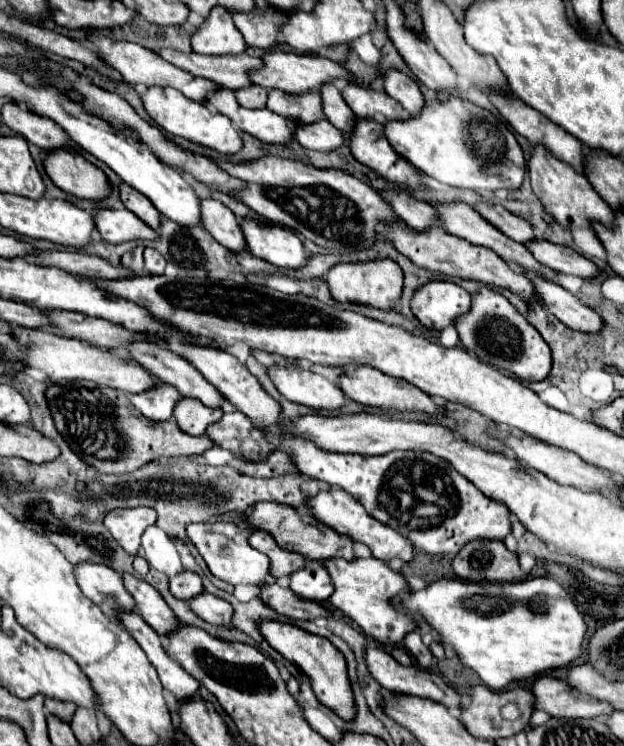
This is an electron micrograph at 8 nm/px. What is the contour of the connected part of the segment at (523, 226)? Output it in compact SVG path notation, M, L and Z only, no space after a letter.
M477 204L475 210L481 212L481 216L489 224L493 224L497 230L501 230L511 240L521 242L521 244L529 244L529 242L535 240L533 226L527 220L507 212L503 206L497 206L497 204Z

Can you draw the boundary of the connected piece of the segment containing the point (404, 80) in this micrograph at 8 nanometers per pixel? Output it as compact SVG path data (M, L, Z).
M389 70L383 76L383 84L385 84L385 92L393 100L397 100L411 116L421 114L421 110L425 108L425 100L419 86L409 76L397 70Z

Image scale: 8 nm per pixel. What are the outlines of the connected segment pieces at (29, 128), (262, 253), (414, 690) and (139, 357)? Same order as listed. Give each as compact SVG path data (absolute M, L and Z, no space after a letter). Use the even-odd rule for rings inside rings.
M9 102L1 110L3 122L19 136L23 136L27 142L43 148L43 150L59 150L69 146L69 134L51 118L29 114L29 110L17 106L15 102Z
M247 220L241 224L241 230L247 240L247 250L257 258L293 270L299 270L309 262L309 254L305 252L301 240L289 228Z
M367 646L365 648L365 664L367 664L367 670L369 674L389 692L399 692L399 694L411 694L411 696L419 696L419 698L429 698L433 702L439 702L447 708L459 708L461 706L461 698L459 694L447 684L443 682L443 678L439 678L437 674L433 672L427 672L423 668L417 668L417 666L401 666L399 662L395 662L391 658L391 654L383 652L381 648L375 648L375 646Z
M135 342L135 344L129 344L127 350L131 352L133 360L137 360L141 366L145 366L147 370L151 370L159 380L175 386L183 396L189 396L189 398L197 398L201 400L205 406L209 408L221 408L223 402L225 402L225 396L205 380L205 376L195 368L195 366L189 366L189 362L185 358L181 358L179 354L171 352L167 346L161 346L161 344L151 344L151 342Z

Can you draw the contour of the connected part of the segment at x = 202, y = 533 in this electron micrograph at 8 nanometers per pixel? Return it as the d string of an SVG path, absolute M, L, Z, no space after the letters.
M197 522L187 526L187 536L203 556L207 568L219 580L229 584L253 584L261 586L269 578L269 558L249 546L247 538L239 532L239 526L229 522Z

